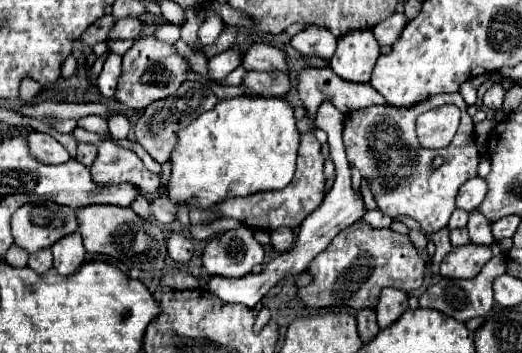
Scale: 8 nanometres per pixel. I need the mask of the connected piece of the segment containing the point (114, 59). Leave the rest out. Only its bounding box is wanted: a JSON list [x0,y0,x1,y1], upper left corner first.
[99,53,121,99]

